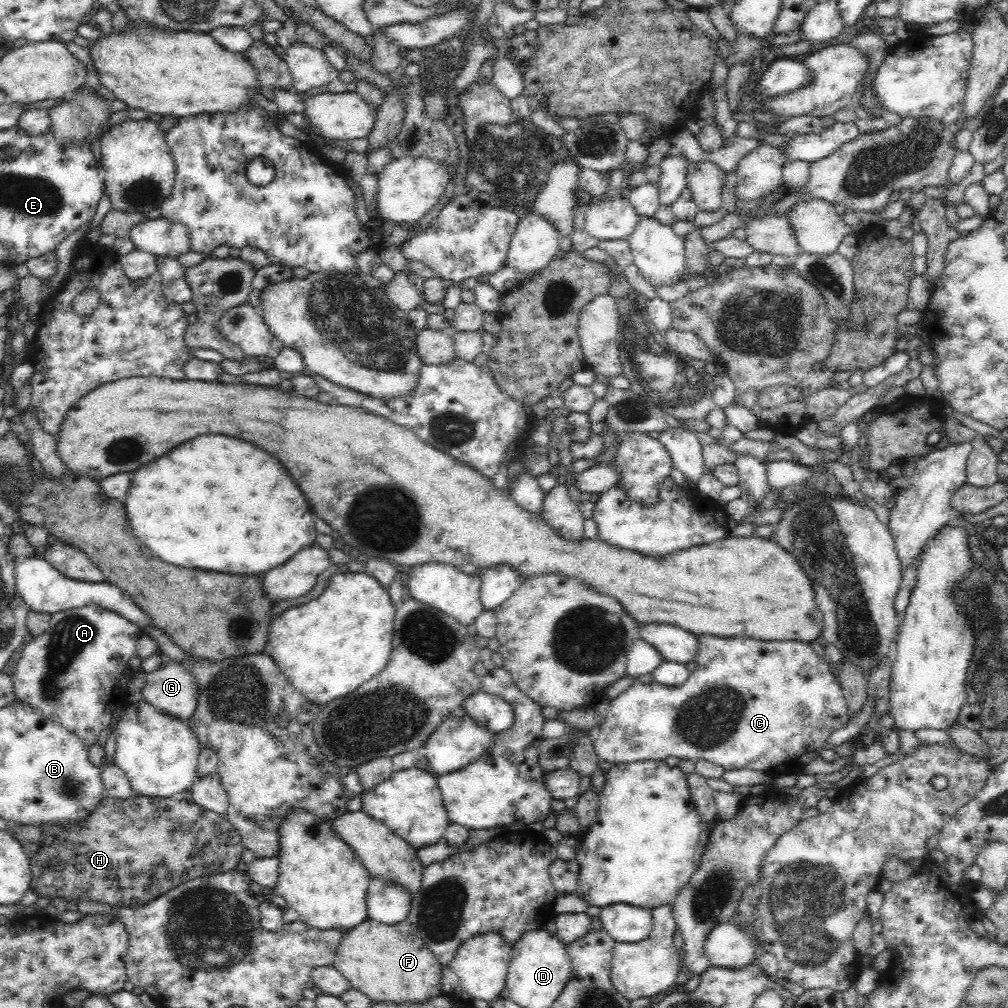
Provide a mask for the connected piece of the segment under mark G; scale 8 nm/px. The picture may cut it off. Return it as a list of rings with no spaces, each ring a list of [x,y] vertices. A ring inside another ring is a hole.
[[[170,661],[145,678],[141,695],[146,703],[183,722],[192,716],[198,689],[194,677],[184,669],[184,665]]]

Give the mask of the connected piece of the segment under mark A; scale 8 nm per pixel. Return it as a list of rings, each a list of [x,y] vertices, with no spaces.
[[[98,606],[72,608],[50,615],[49,627],[26,645],[11,676],[17,702],[32,707],[42,717],[58,723],[64,731],[80,737],[84,749],[92,748],[100,733],[108,728],[112,712],[129,704],[127,684],[134,676],[129,664],[135,656],[136,642],[141,635],[134,623]]]

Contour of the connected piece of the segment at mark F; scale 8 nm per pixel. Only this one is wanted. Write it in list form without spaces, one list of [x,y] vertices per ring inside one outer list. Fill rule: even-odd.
[[[367,918],[358,926],[348,928],[342,934],[332,966],[348,980],[349,988],[363,992],[374,1002],[394,1002],[396,1004],[426,1002],[428,998],[443,994],[440,989],[440,970],[443,966],[439,964],[434,954],[424,947],[424,942],[416,936],[412,925],[407,920],[388,925]]]

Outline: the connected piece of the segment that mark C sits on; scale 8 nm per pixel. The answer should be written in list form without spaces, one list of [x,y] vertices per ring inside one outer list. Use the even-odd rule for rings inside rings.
[[[700,635],[697,637],[699,645],[695,658],[697,669],[689,674],[687,681],[679,687],[669,687],[652,682],[641,684],[638,681],[622,692],[617,698],[610,700],[607,708],[607,715],[599,729],[593,736],[593,745],[598,758],[612,764],[633,763],[642,760],[660,760],[664,761],[668,756],[676,756],[680,760],[707,760],[718,766],[722,766],[724,771],[740,770],[740,768],[750,768],[760,770],[769,774],[772,779],[779,775],[799,775],[806,764],[812,762],[822,748],[826,746],[826,740],[839,728],[847,725],[850,718],[849,710],[846,704],[846,697],[842,692],[841,684],[837,675],[831,671],[830,663],[820,657],[812,649],[810,643],[797,640],[785,641],[763,641],[752,637],[719,637],[710,635]]]

